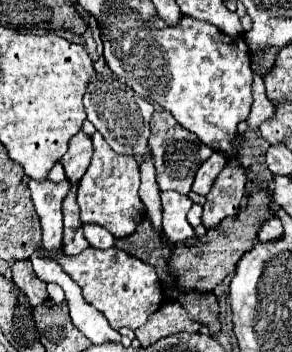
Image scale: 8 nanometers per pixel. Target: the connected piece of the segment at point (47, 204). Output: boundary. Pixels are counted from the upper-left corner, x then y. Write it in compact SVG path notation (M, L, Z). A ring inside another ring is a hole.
M29 180L29 190L33 196L35 210L41 218L41 230L43 230L43 248L47 252L55 252L61 248L61 236L63 236L63 214L61 214L61 202L69 190L69 182L51 182L51 180Z

